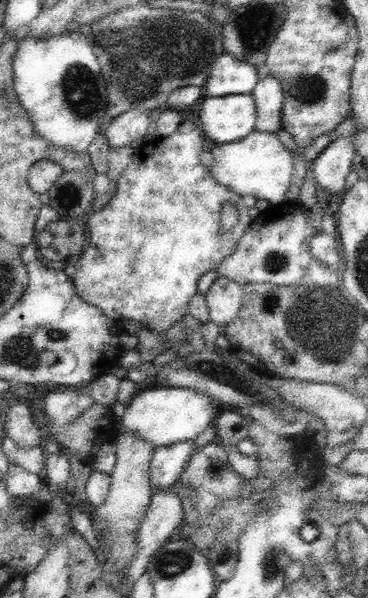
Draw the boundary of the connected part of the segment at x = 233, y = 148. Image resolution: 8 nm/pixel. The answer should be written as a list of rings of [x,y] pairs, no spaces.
[[[251,131],[251,133],[252,135],[246,135],[244,139],[232,143],[216,144],[214,149],[208,147],[213,155],[213,162],[209,167],[210,174],[216,182],[238,195],[252,195],[257,200],[266,199],[275,206],[285,201],[284,195],[290,187],[297,157],[280,142],[276,132]]]

